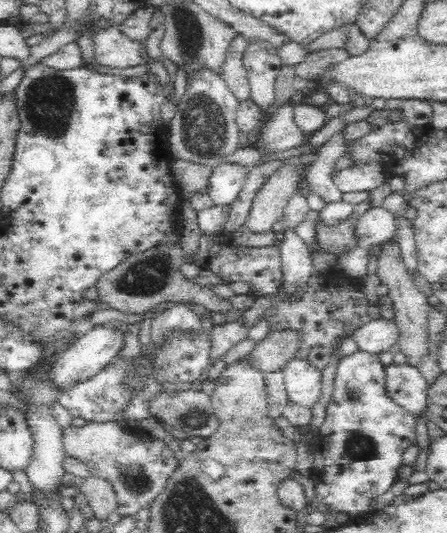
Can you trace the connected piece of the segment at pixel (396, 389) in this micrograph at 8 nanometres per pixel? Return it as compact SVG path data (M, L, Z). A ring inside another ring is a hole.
M391 363L389 366L385 367L385 372L387 393L389 393L391 399L393 399L399 407L407 410L407 412L414 417L421 416L421 414L425 416L426 414L429 420L427 409L429 404L429 384L425 378L423 378L423 375L419 372L419 369L416 366L407 364L397 365L396 363Z

